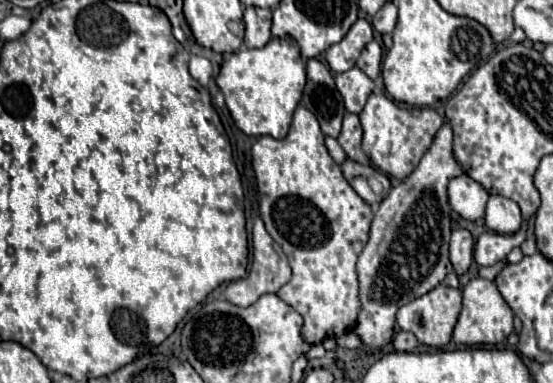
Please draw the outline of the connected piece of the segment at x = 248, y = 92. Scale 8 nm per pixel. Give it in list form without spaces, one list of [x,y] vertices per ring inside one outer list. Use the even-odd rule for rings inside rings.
[[[273,37],[261,49],[241,49],[227,57],[215,79],[235,125],[245,135],[271,135],[283,139],[305,85],[305,61],[293,37]]]

